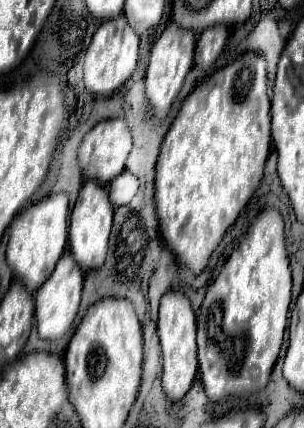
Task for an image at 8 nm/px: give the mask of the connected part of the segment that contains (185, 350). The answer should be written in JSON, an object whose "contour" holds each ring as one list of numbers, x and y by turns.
{"contour":[[167,291,161,297,157,333,163,349,163,391,171,401,181,401,189,391,197,373,197,343,195,343,195,313,189,299,181,291]]}

